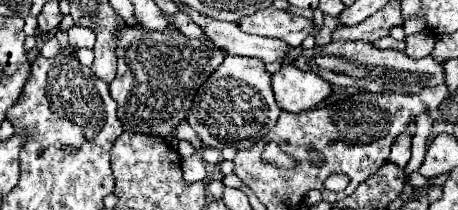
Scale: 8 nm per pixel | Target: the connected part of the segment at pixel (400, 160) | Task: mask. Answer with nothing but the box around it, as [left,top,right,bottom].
[390,132,412,168]

